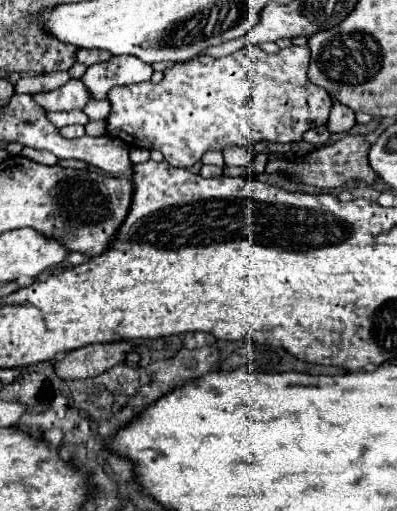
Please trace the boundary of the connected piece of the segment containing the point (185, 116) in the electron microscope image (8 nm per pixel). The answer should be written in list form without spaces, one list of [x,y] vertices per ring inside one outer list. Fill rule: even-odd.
[[[246,44],[244,48],[240,48],[240,50],[236,50],[236,52],[232,52],[228,56],[222,56],[222,58],[198,56],[198,58],[192,58],[192,60],[188,60],[184,64],[174,64],[172,68],[166,68],[164,70],[164,78],[158,84],[144,82],[144,84],[128,84],[124,88],[120,88],[120,86],[112,88],[112,92],[108,92],[108,100],[112,104],[112,112],[110,112],[108,122],[106,122],[106,132],[110,136],[122,138],[128,146],[146,148],[146,150],[160,150],[164,154],[166,162],[172,164],[172,166],[178,166],[178,168],[188,168],[188,166],[200,162],[200,158],[206,152],[210,152],[210,150],[222,152],[228,146],[252,146],[252,144],[264,142],[264,140],[266,142],[298,142],[298,140],[302,140],[302,134],[306,130],[310,130],[314,126],[326,124],[328,114],[330,114],[330,108],[332,108],[332,98],[328,96],[328,92],[324,88],[318,88],[318,86],[314,86],[314,84],[308,82],[308,78],[306,78],[308,62],[310,62],[310,50],[308,48],[302,48],[302,46],[290,46],[290,48],[284,48],[284,50],[278,50],[276,54],[266,54],[258,46]]]

